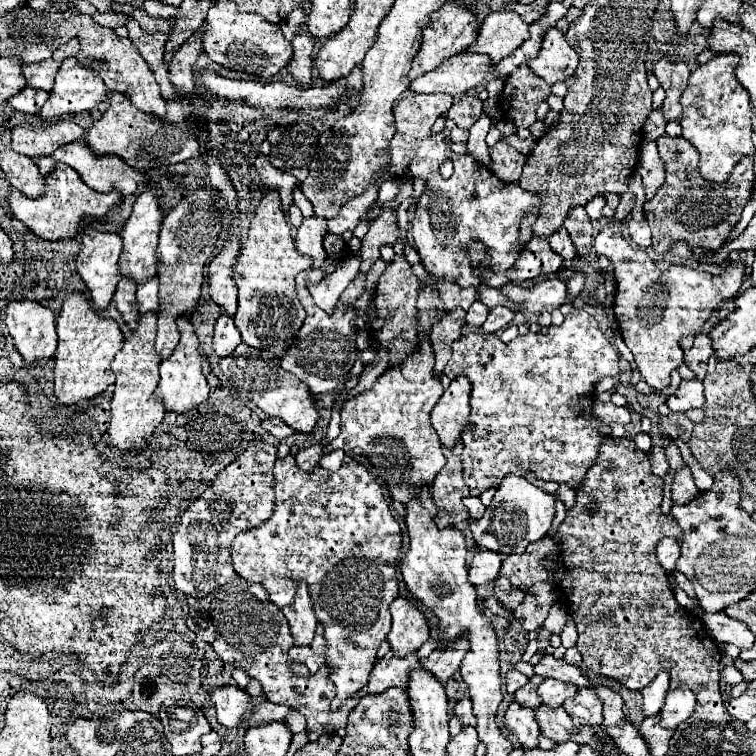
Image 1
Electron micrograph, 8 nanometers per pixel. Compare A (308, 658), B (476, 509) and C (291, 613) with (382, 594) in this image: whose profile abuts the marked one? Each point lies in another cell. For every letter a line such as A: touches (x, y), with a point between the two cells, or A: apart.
A: touches (325, 641)
B: apart
C: touches (308, 594)

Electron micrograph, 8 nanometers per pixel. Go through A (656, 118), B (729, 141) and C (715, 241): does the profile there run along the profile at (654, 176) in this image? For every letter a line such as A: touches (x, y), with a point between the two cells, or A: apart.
A: touches (649, 140)
B: apart
C: touches (665, 171)

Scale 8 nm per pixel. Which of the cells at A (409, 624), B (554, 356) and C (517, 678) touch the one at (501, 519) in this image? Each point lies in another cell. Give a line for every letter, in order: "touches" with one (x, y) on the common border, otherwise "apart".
A: apart
B: touches (509, 474)
C: apart

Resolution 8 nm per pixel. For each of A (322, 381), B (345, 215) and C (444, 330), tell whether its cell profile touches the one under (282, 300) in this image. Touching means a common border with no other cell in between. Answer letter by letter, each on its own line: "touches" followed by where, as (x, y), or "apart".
A: touches (302, 321)
B: apart
C: apart

